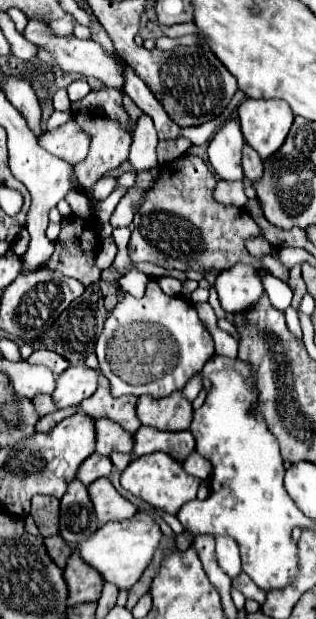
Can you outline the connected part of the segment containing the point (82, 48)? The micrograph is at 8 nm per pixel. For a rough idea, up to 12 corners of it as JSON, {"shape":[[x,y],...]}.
{"shape":[[29,19],[23,37],[57,59],[55,73],[97,77],[123,89],[125,63],[97,41],[57,39]]}

